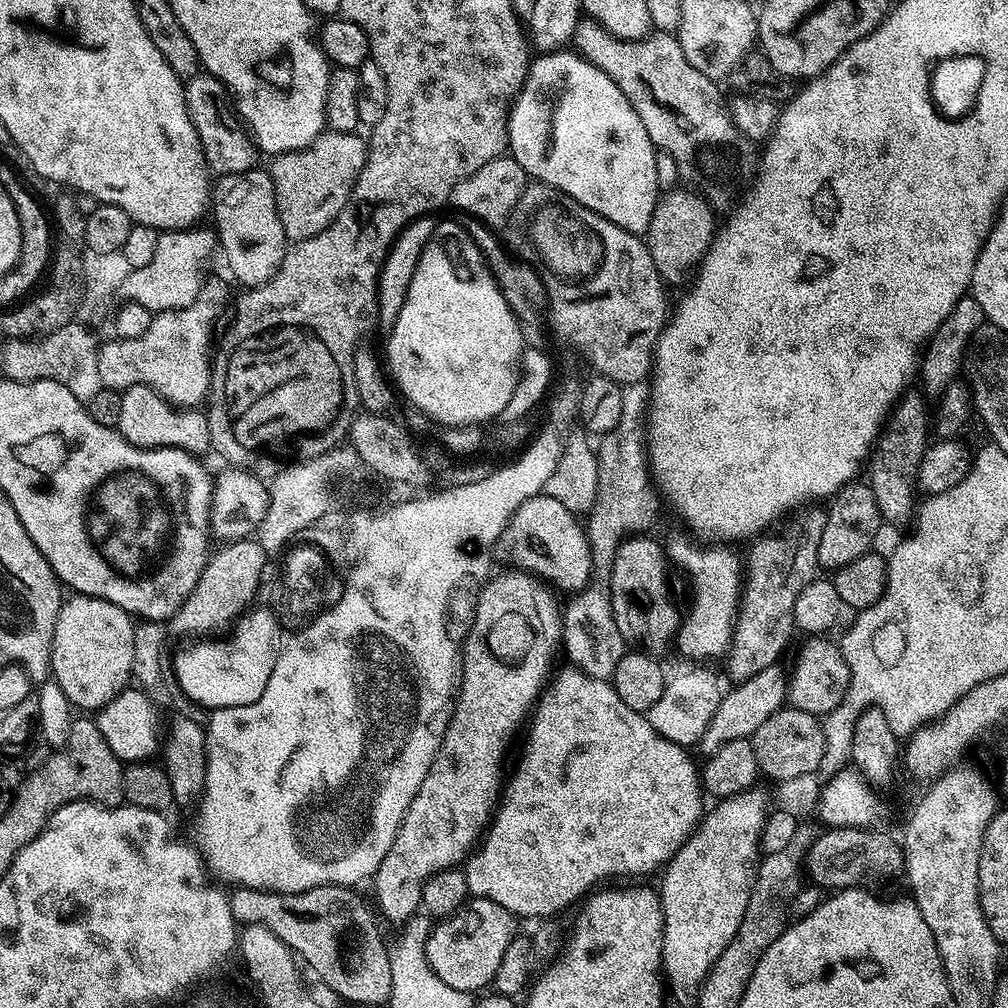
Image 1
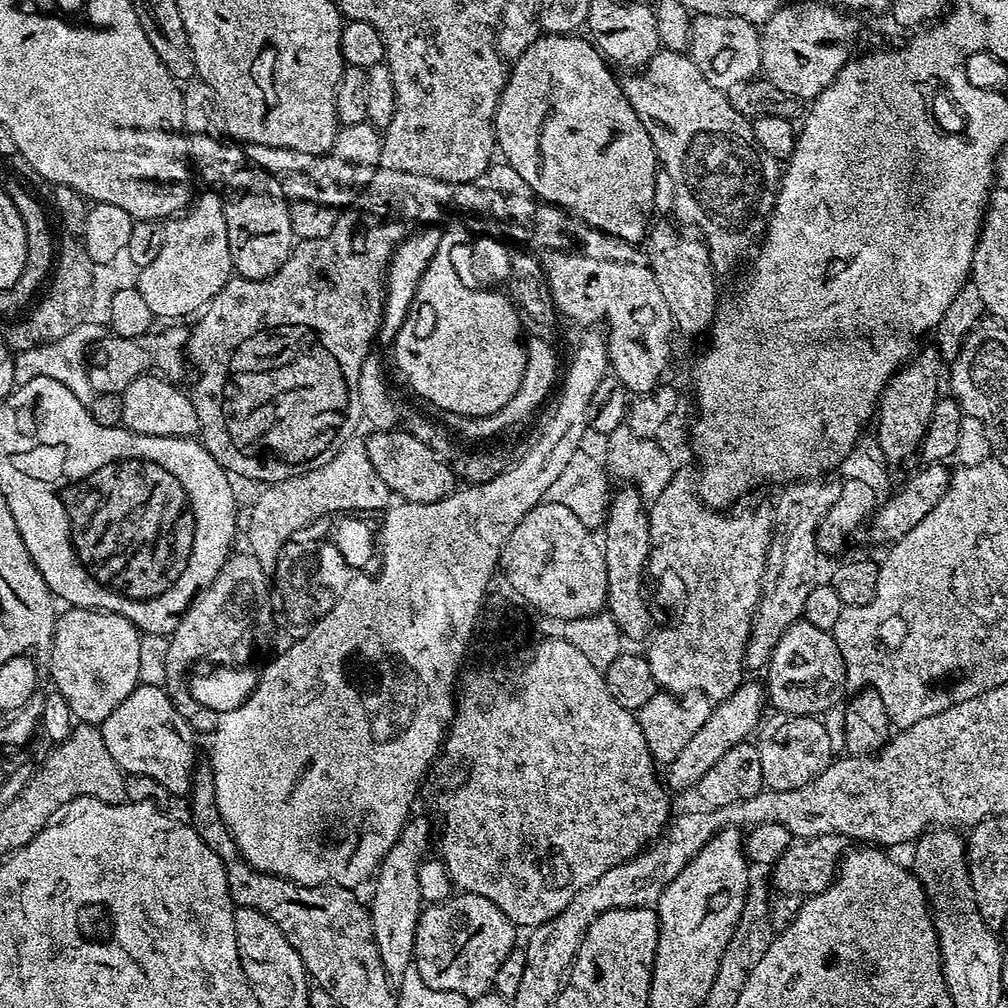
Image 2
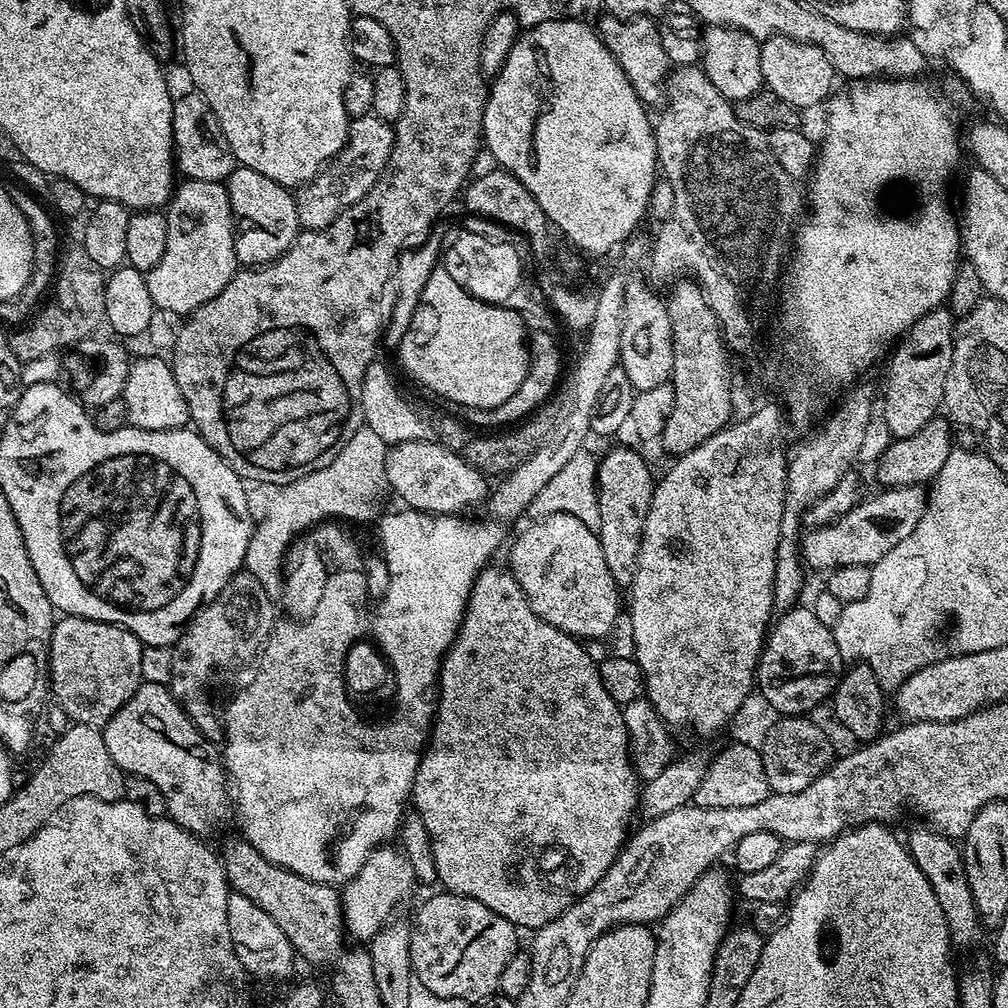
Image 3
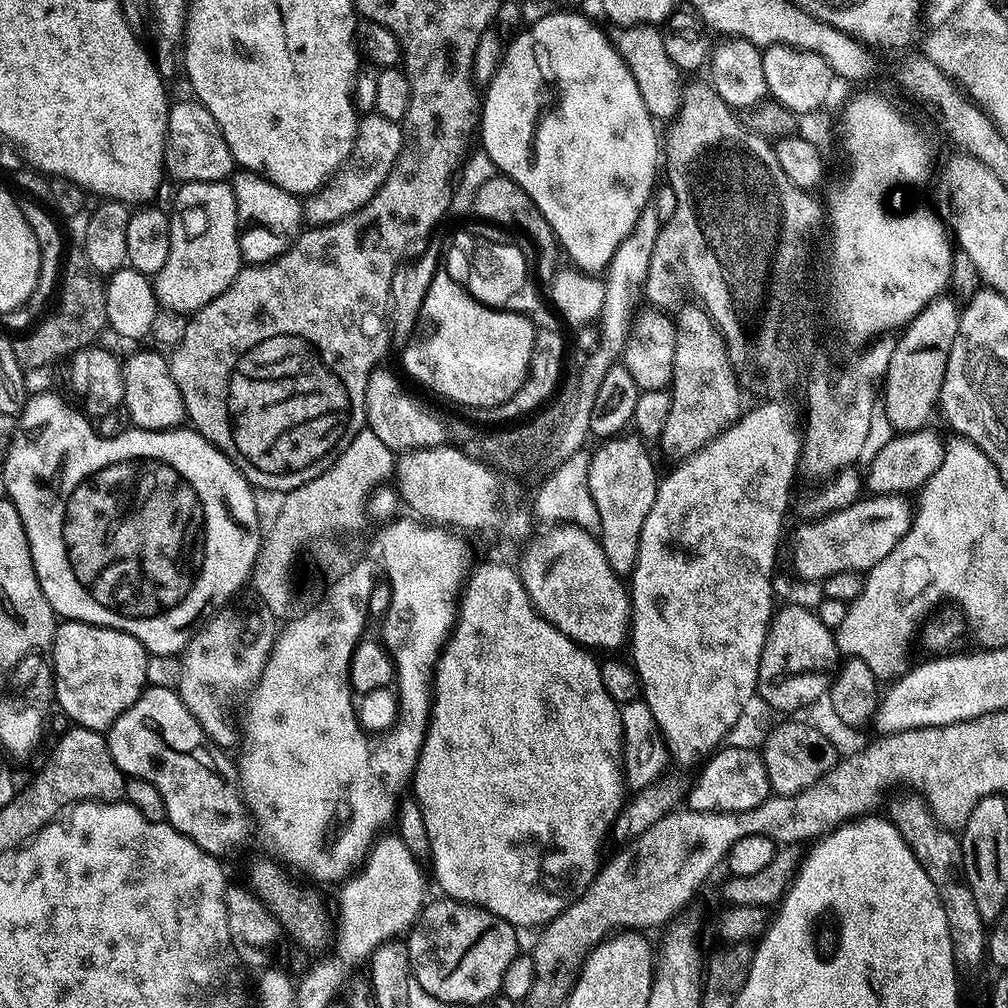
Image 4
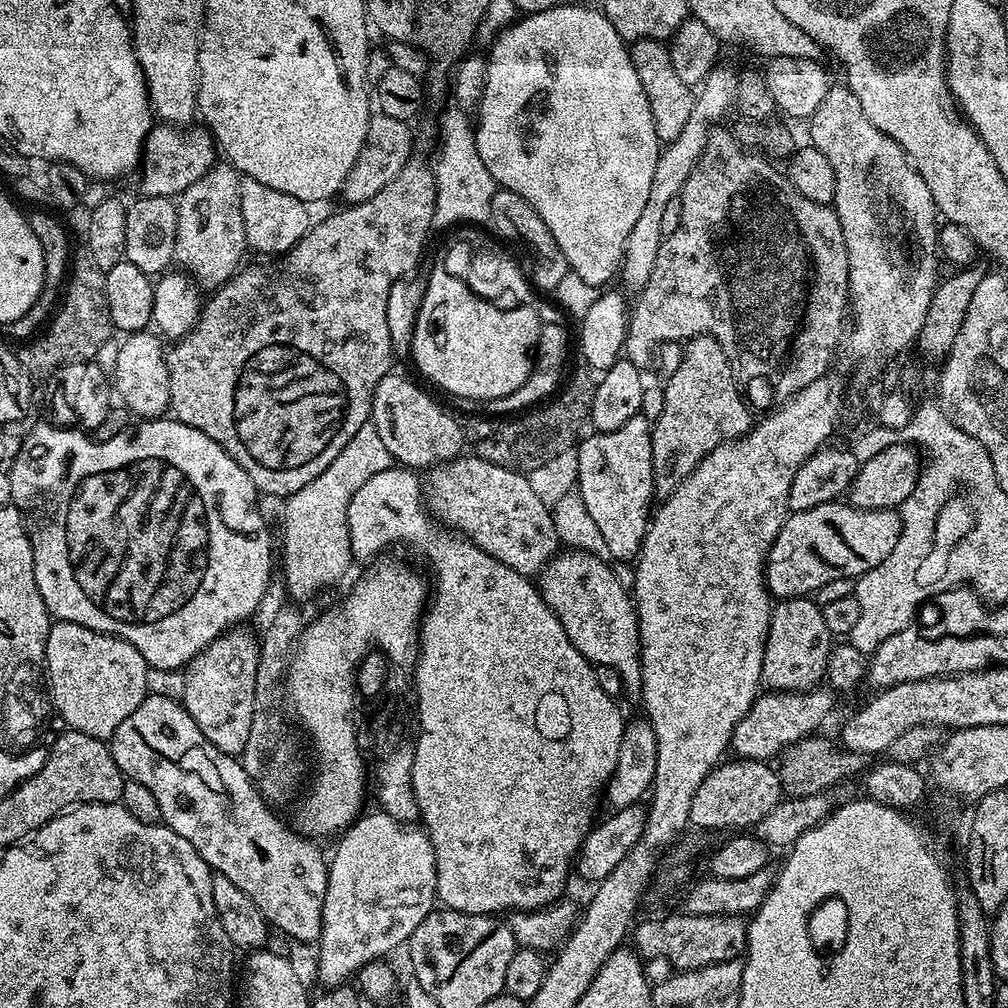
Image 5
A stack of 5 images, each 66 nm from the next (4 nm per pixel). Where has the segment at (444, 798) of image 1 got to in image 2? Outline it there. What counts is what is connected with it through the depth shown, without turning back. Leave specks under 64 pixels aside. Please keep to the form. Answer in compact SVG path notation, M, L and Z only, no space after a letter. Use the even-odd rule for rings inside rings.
M409 819L400 837L390 846L374 873L376 889L372 892L370 915L374 942L378 942L378 954L389 980L399 982L402 974L413 967L416 955L416 927L420 921L422 901L418 894L418 870L429 855L428 824L424 820Z

